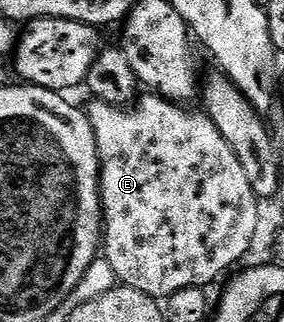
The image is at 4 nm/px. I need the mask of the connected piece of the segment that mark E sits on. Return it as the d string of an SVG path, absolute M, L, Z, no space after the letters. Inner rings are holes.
M144 93L136 102L125 107L111 107L109 103L99 101L89 102L86 114L90 125L94 129L94 137L98 145L98 157L100 158L100 204L104 210L104 234L102 236L102 258L110 261L110 267L114 269L117 280L123 286L130 289L138 289L138 293L146 293L154 300L166 301L178 289L190 289L191 287L211 288L211 283L219 275L227 276L232 266L243 255L247 256L251 249L254 229L257 228L257 198L254 189L250 189L250 180L246 178L246 172L242 170L242 161L234 157L234 149L226 145L226 137L218 133L214 121L210 121L203 110L188 111L187 106L173 103L170 99L163 99L155 93Z

